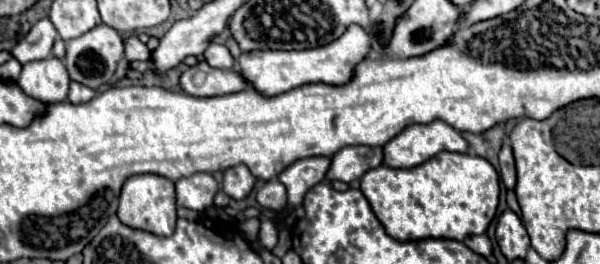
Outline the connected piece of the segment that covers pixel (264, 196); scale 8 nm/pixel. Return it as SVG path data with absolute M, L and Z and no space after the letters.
M278 179L266 181L264 187L256 193L256 199L264 209L278 211L278 209L286 207L286 199L288 199L286 197L286 187Z

